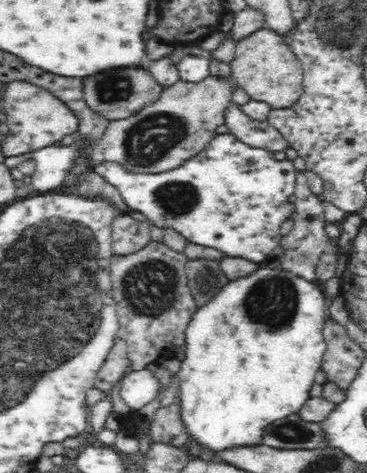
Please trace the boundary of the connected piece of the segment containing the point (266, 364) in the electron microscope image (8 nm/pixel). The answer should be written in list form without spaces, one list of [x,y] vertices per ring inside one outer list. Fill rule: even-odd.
[[[263,265],[254,273],[230,281],[228,285],[222,288],[222,292],[218,294],[204,308],[200,308],[195,312],[188,323],[185,332],[185,358],[181,362],[180,370],[178,370],[179,412],[181,421],[183,422],[185,431],[187,432],[187,442],[189,444],[197,444],[202,449],[209,449],[210,452],[222,452],[228,448],[246,448],[248,446],[260,446],[264,440],[264,430],[270,428],[273,422],[286,418],[290,414],[297,414],[304,406],[304,403],[311,397],[310,390],[315,384],[316,373],[321,370],[322,359],[325,355],[326,345],[325,337],[322,334],[326,320],[326,304],[324,304],[324,294],[318,286],[310,284],[305,278],[292,275],[292,273],[284,272],[280,269],[270,268]]]

